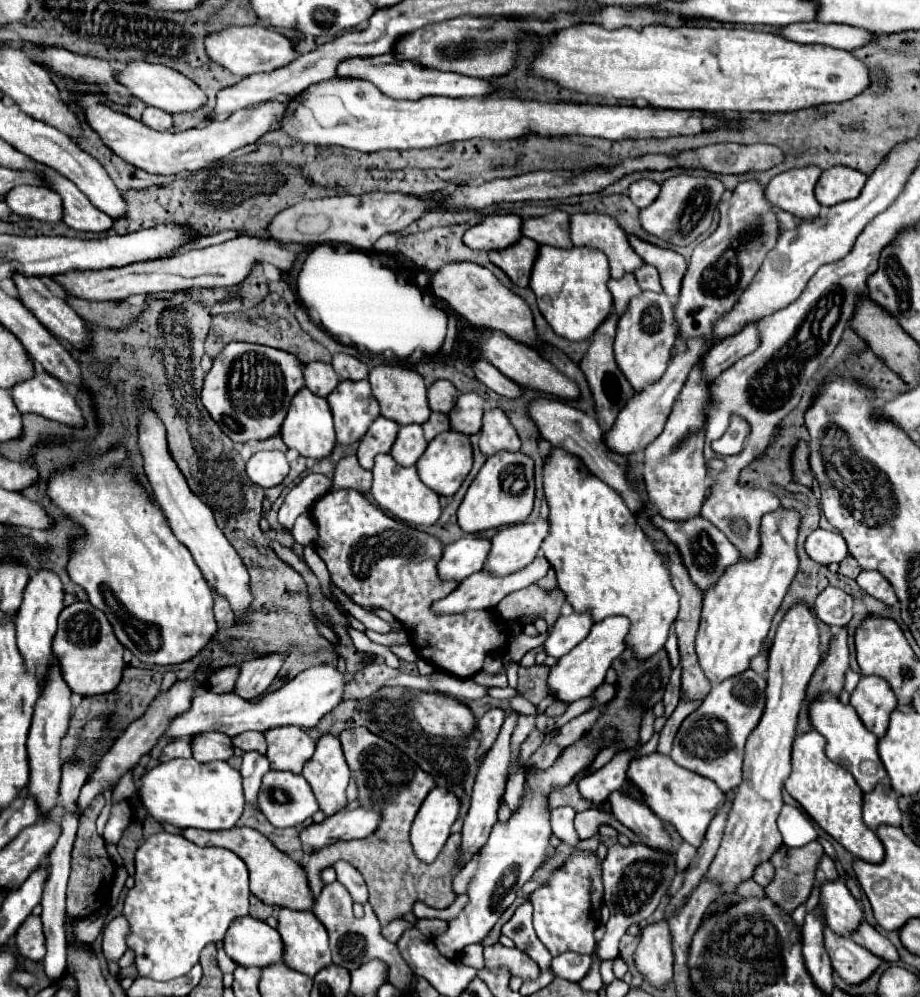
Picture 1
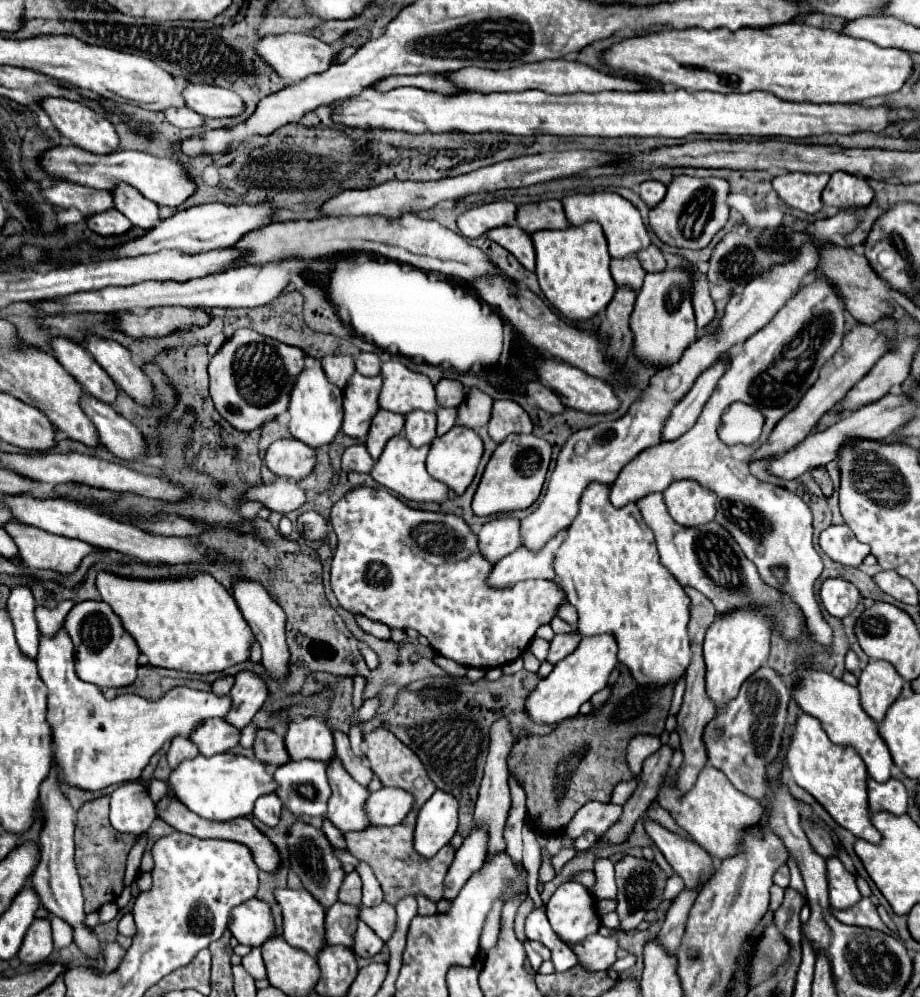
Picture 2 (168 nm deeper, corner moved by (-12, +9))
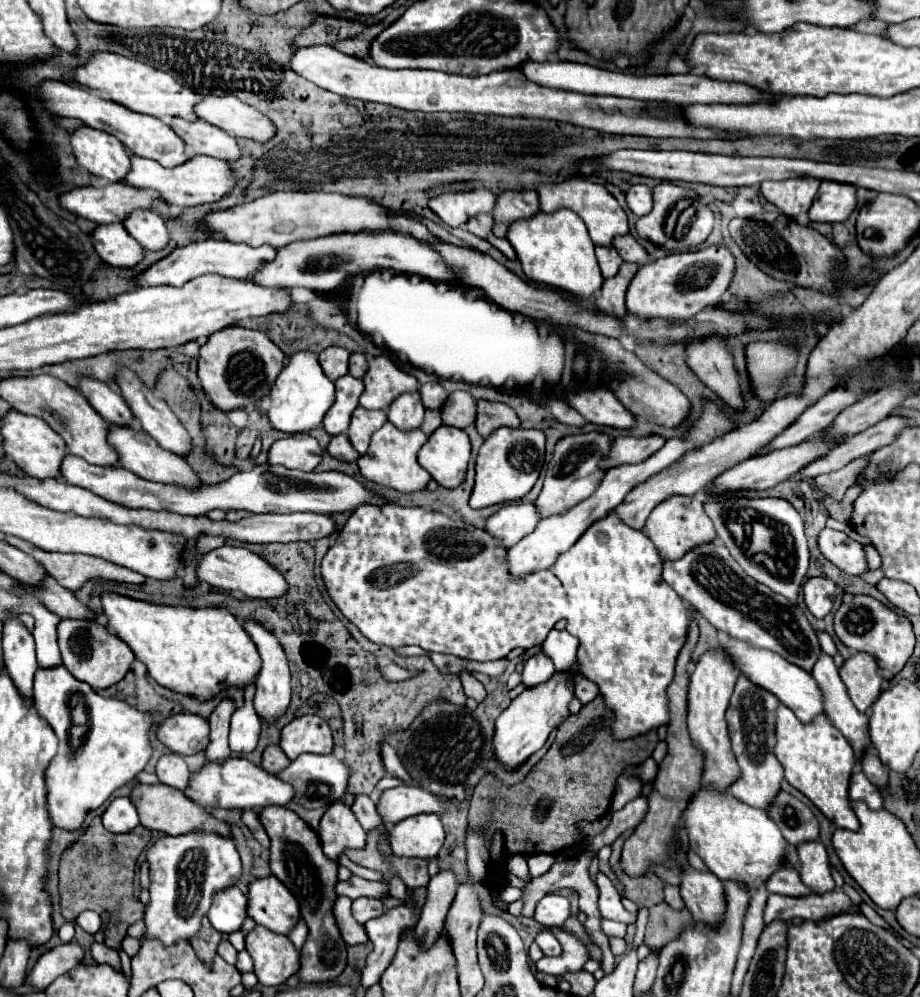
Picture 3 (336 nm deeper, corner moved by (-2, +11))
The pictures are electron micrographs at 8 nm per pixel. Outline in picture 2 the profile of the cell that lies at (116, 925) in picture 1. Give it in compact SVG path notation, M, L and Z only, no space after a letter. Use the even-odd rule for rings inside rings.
M126 912L126 914L120 918L120 922L118 922L118 934L132 938L132 936L134 936L134 932L136 932L136 926L134 926L132 914L130 914L130 912Z

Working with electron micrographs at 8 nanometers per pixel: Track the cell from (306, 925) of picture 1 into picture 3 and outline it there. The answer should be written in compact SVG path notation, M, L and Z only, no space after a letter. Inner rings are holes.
M274 876L250 882L248 916L276 934L288 934L300 920L296 898Z

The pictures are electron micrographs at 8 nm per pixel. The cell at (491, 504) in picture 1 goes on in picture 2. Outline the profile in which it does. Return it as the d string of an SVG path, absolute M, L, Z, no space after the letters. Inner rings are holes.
M512 434L508 436L498 448L494 450L482 480L478 484L478 490L472 500L472 510L476 516L492 516L500 512L516 512L530 508L544 486L548 464L550 464L550 444L542 438L536 438L534 434Z

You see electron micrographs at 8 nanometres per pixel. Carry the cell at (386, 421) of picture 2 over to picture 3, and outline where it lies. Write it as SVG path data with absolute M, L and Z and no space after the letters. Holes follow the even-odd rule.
M356 408L352 414L352 422L348 428L348 438L354 446L354 450L358 450L358 454L364 454L368 450L370 444L370 436L384 426L386 422L386 414L382 410L366 410L366 408Z

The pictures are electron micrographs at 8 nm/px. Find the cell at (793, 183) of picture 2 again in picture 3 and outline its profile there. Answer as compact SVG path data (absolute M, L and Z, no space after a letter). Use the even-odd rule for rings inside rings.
M790 178L780 182L762 182L760 192L786 216L798 216L810 210L818 186L820 186L818 178Z

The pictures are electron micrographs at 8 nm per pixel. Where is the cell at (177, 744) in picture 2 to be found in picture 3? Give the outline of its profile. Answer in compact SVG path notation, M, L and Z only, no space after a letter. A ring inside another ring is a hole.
M166 754L156 764L156 776L166 786L172 786L172 788L178 788L178 790L186 790L190 772L188 772L188 766L186 766L182 756Z

